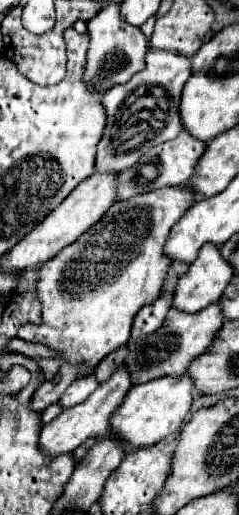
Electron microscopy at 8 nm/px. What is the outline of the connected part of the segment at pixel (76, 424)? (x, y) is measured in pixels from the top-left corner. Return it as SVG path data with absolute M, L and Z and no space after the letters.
M120 366L120 368L112 374L112 378L110 378L108 382L100 384L100 386L96 388L96 392L88 396L86 402L62 410L50 424L46 424L46 426L42 428L40 438L38 438L40 450L42 450L48 458L56 458L56 456L60 456L60 454L70 454L74 448L78 448L78 446L80 446L86 438L90 438L90 436L104 436L104 434L108 432L112 412L122 404L122 400L124 400L124 396L128 394L130 388L132 388L130 374Z

